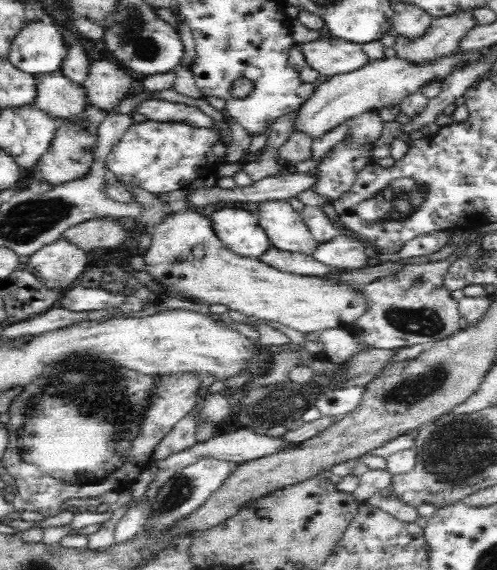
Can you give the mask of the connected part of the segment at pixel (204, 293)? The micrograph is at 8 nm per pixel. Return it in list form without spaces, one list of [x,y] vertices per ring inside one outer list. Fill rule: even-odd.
[[[177,207],[175,213],[167,216],[161,225],[152,231],[152,244],[143,255],[145,269],[171,292],[182,292],[205,303],[222,303],[229,310],[238,311],[257,320],[277,321],[285,327],[291,327],[299,333],[341,329],[349,330],[361,316],[371,311],[371,302],[364,292],[364,287],[356,283],[347,283],[344,279],[333,279],[332,276],[295,275],[267,265],[260,259],[241,257],[229,251],[213,229],[211,215],[204,215],[195,208]],[[201,247],[204,251],[202,260],[193,257],[193,249]]]

